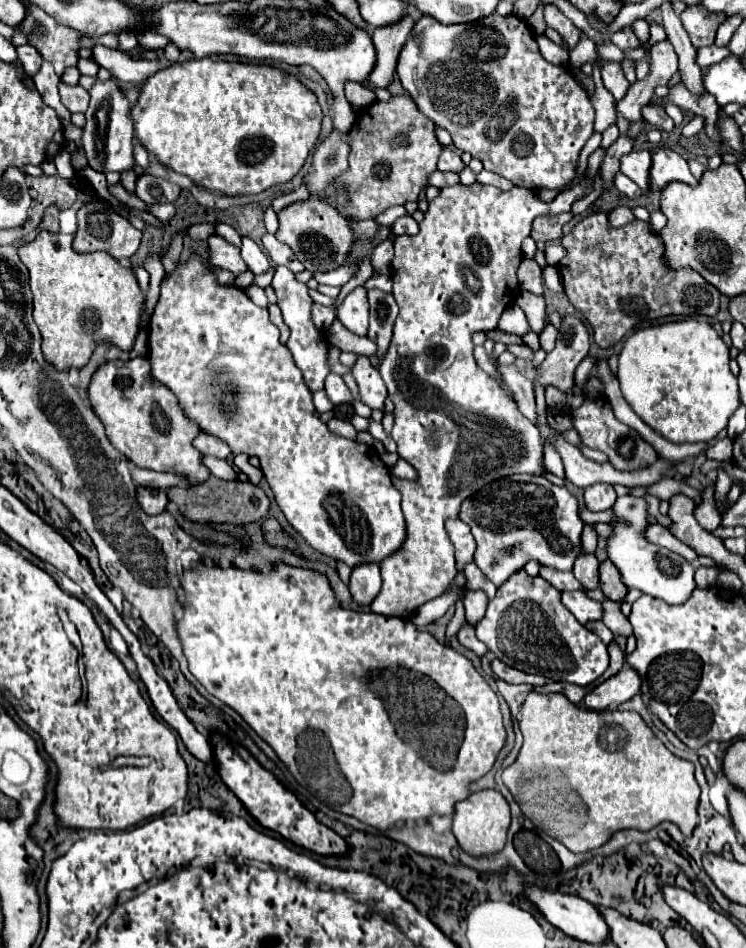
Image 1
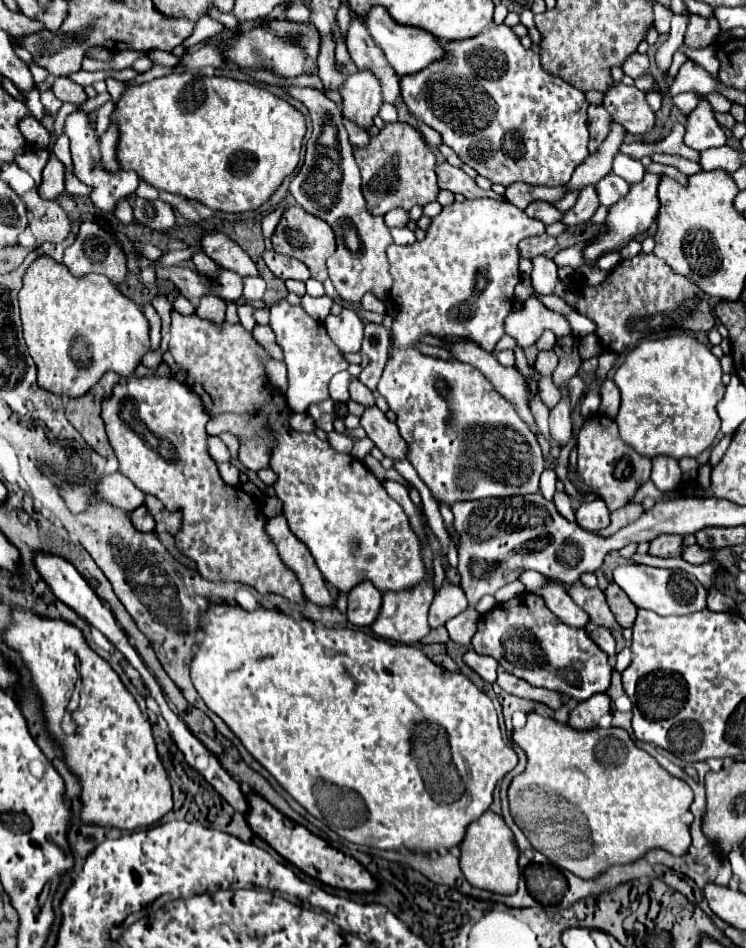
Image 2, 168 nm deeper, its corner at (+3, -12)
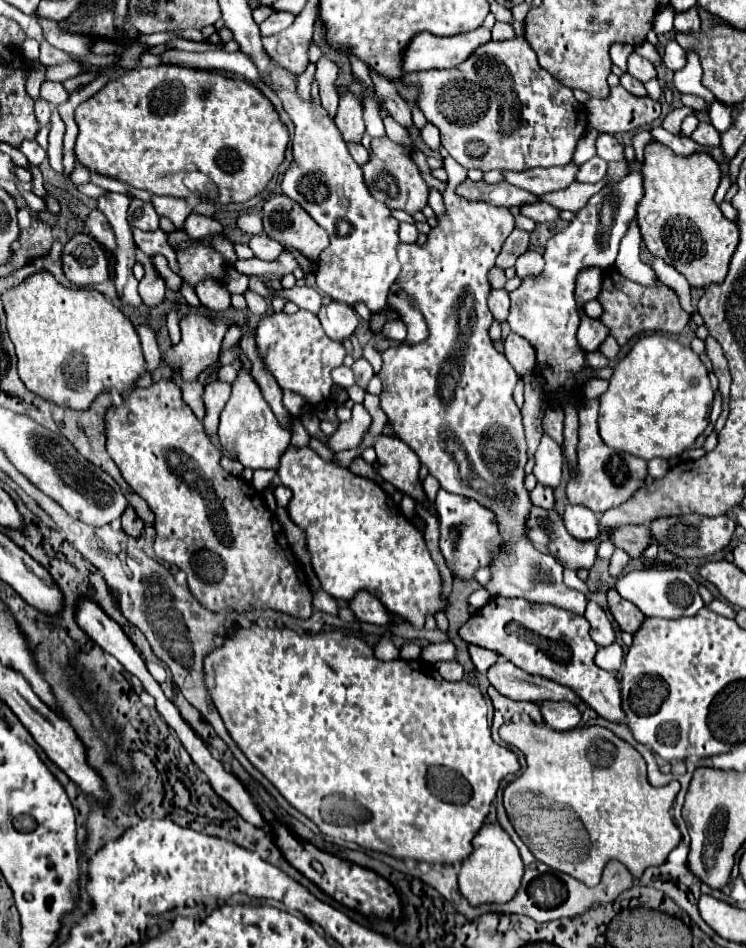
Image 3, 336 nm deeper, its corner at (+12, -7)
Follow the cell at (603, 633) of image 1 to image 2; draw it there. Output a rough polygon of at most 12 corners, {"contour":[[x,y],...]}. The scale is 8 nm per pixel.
{"contour":[[586,624],[588,636],[612,658],[616,642],[606,626]]}

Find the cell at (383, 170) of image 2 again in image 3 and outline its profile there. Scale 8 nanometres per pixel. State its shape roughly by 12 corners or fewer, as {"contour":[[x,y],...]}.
{"contour":[[371,141],[369,193],[409,215],[429,193],[411,147]]}

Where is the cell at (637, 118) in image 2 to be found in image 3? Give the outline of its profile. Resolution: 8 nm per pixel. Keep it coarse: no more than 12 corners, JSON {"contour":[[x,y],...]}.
{"contour":[[621,85],[585,103],[601,133],[649,129],[661,105]]}

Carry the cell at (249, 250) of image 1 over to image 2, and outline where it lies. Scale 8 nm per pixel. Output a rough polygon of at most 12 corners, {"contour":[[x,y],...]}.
{"contour":[[262,276],[244,278],[244,298],[262,300]]}

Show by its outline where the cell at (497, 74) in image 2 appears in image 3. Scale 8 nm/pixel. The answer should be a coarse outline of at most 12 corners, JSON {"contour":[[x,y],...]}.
{"contour":[[519,37],[407,73],[465,169],[563,167],[587,127]]}

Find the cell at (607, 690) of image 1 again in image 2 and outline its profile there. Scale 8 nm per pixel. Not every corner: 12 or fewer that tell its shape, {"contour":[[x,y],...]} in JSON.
{"contour":[[596,694],[570,710],[568,726],[592,730],[608,714],[610,700]]}

